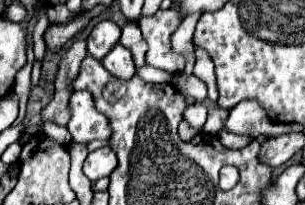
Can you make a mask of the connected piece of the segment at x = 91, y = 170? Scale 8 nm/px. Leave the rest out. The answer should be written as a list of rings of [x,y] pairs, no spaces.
[[[101,147],[93,153],[89,153],[89,157],[85,159],[83,171],[95,183],[97,179],[111,175],[115,167],[117,167],[117,157],[115,157],[113,149],[111,147]]]

